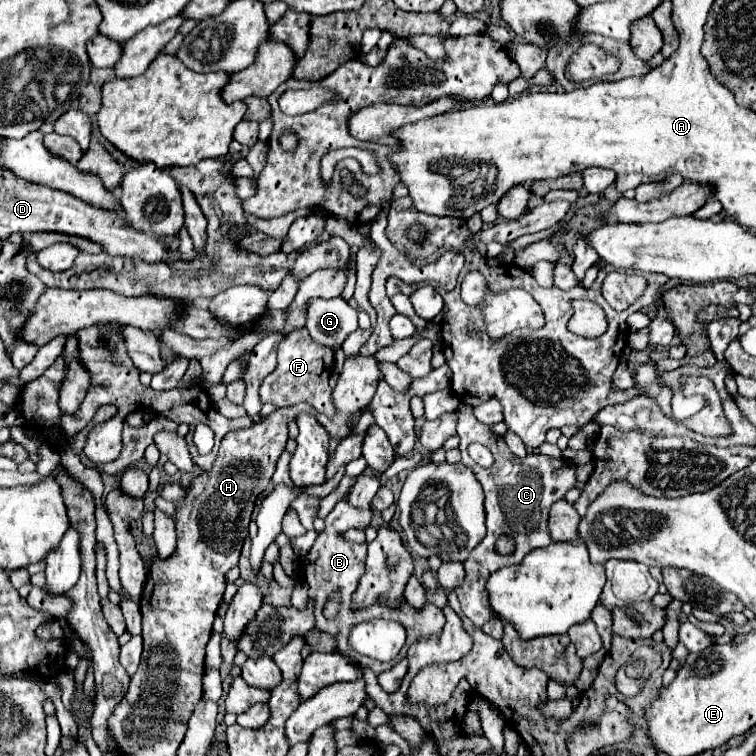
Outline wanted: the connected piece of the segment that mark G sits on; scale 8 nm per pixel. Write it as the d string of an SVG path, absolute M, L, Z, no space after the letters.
M340 296L334 300L314 300L308 304L306 326L314 342L336 348L358 328L358 314Z

